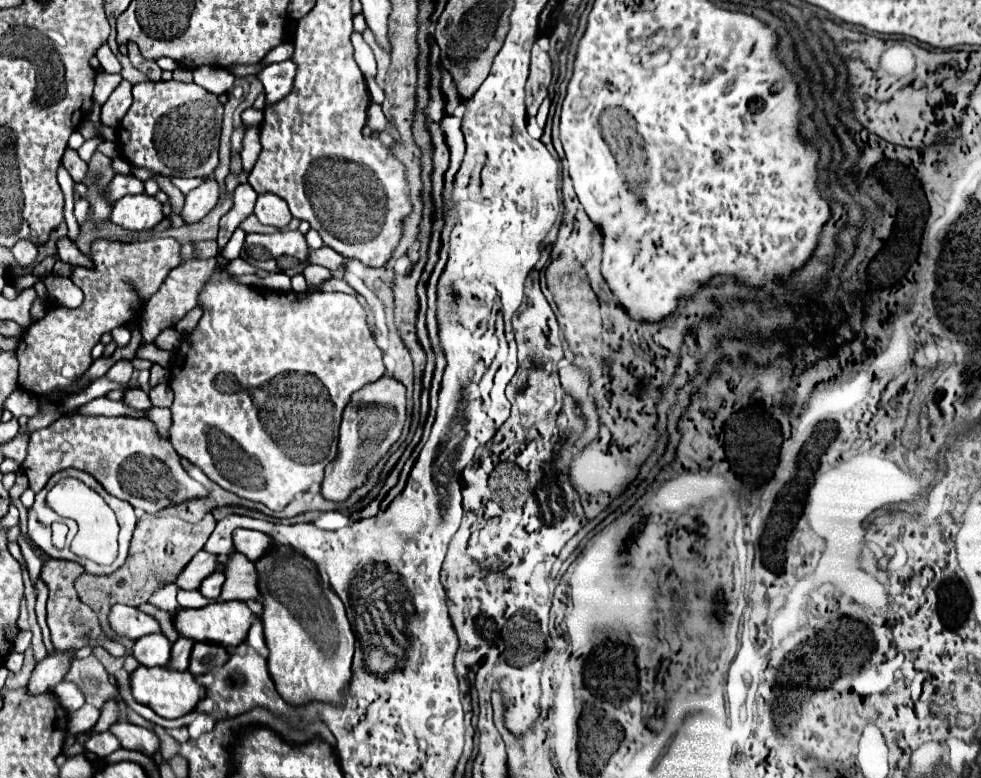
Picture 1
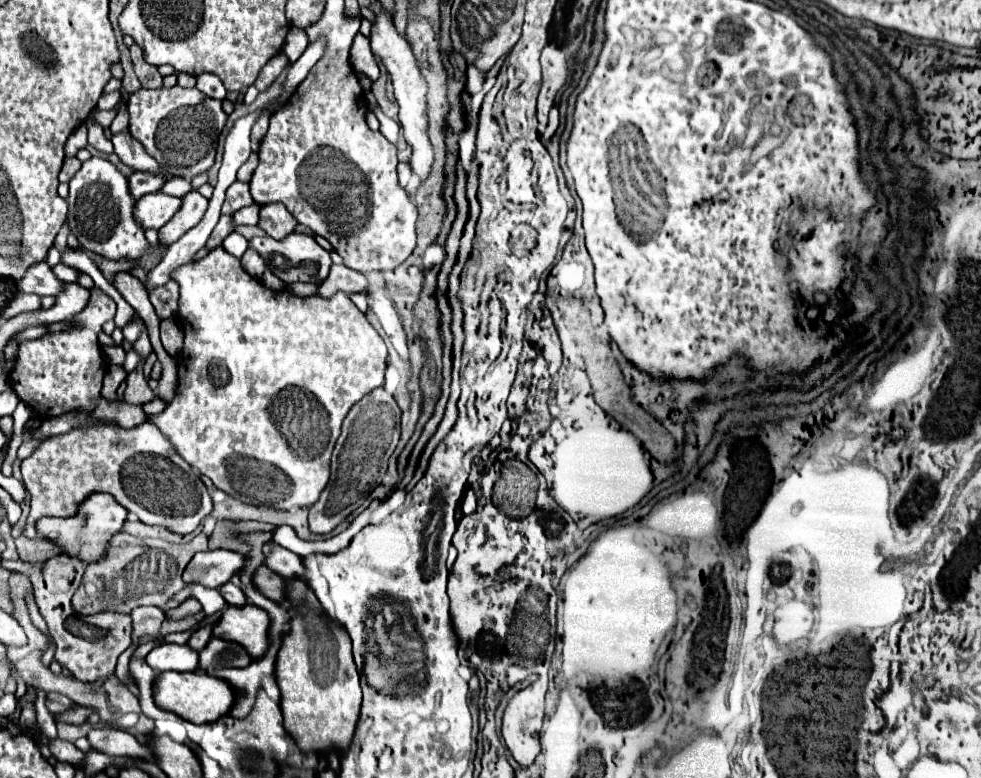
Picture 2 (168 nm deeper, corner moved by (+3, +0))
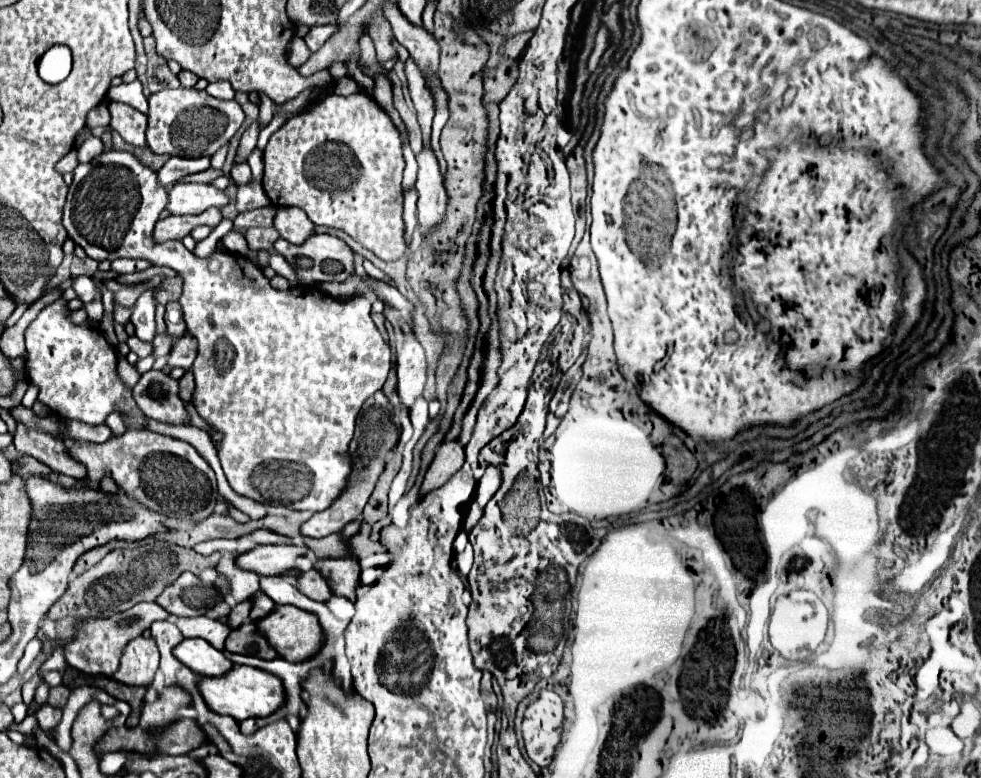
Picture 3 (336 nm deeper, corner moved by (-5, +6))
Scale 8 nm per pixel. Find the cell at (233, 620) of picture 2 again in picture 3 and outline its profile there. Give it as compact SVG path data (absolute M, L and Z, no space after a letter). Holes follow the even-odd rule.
M278 606L276 614L270 614L258 626L288 662L304 662L316 656L326 640L316 614L296 606Z

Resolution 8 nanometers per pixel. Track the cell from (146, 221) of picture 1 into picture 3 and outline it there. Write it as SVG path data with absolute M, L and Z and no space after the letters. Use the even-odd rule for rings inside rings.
M176 184L170 188L170 214L202 214L210 206L222 208L230 202L224 190L212 184Z

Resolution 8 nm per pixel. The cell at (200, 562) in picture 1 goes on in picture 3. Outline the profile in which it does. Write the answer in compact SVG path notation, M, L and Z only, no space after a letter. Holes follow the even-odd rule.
M306 544L288 546L256 546L254 550L238 558L238 566L244 570L256 570L260 576L280 576L296 570L296 558L306 556Z

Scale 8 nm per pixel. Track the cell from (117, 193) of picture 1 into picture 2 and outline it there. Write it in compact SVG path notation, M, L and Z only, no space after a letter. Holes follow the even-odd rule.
M134 172L128 176L128 188L130 188L130 194L134 200L150 194L150 192L158 192L160 186L168 180L166 174L160 174L160 176L152 176L152 174L146 174L146 172Z

